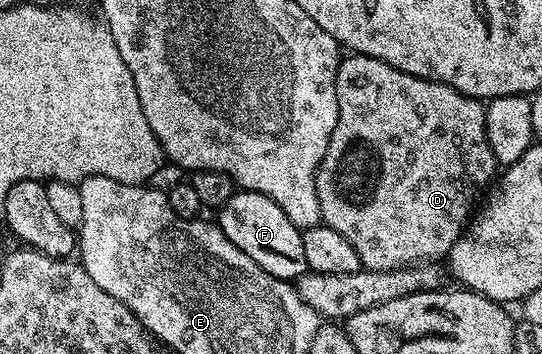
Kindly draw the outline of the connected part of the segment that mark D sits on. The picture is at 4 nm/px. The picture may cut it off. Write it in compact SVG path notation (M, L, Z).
M355 53L341 58L340 68L336 74L336 92L338 93L338 125L334 125L334 133L330 137L320 168L316 171L316 192L323 226L334 229L334 233L342 233L342 237L346 237L346 241L354 245L354 253L358 253L361 268L368 268L371 271L393 271L399 267L411 267L414 263L436 261L447 256L464 234L465 226L482 192L493 182L498 171L497 161L494 153L491 152L490 142L487 141L485 104L474 97L458 93L458 89L445 83L402 73L394 69L394 65L386 65L386 61L378 61L374 57Z

